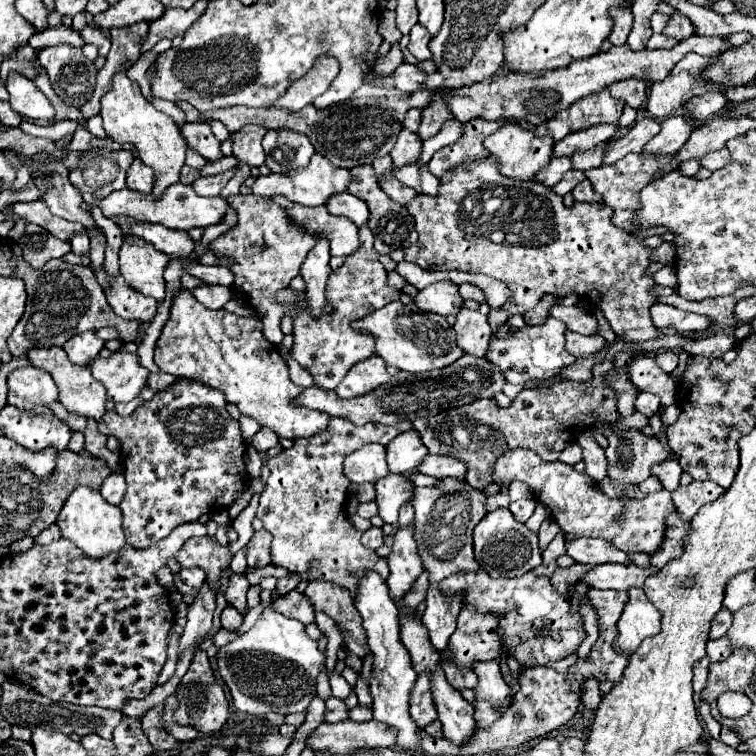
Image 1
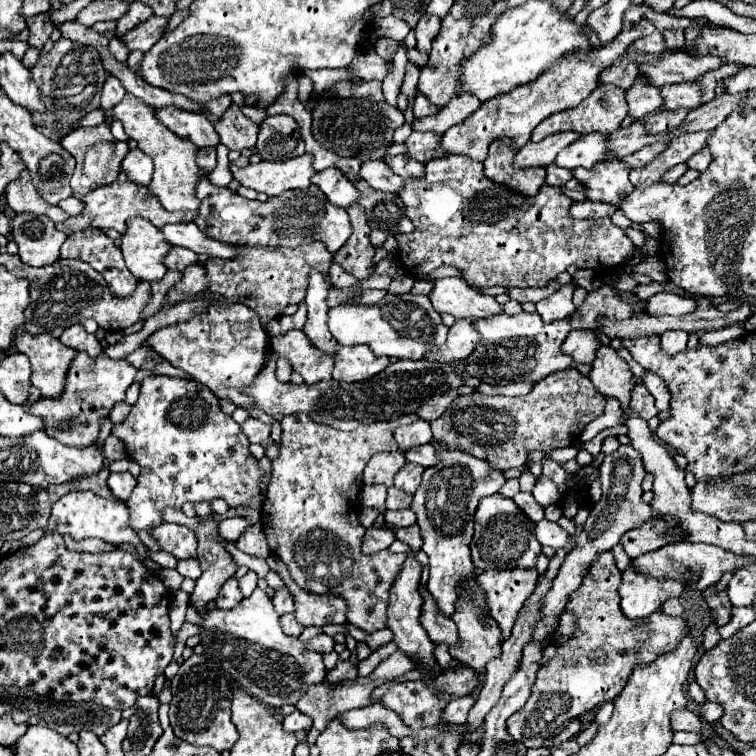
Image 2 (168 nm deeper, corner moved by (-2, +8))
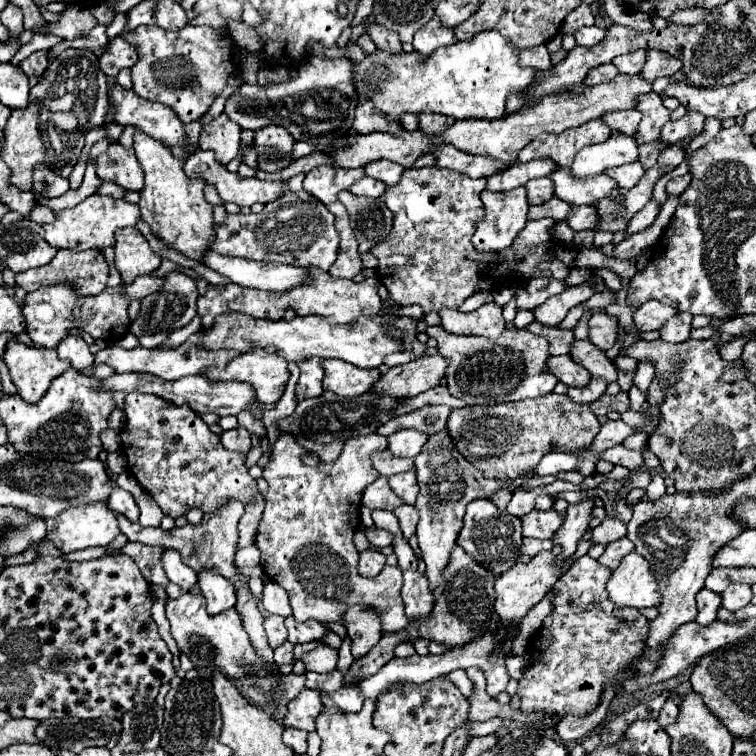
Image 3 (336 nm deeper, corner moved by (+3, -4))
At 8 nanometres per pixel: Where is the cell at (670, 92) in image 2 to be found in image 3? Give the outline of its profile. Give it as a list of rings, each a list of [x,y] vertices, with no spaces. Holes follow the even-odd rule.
[[[647,92],[637,98],[637,110],[643,114],[635,138],[641,144],[653,144],[661,140],[661,128],[669,120],[671,112],[663,106],[663,100],[657,92]]]

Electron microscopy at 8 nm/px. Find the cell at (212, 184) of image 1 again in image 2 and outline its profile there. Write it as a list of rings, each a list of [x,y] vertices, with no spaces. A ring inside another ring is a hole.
[[[200,176],[196,184],[196,196],[200,200],[198,216],[194,224],[208,236],[220,242],[244,242],[250,246],[302,246],[312,240],[326,244],[330,254],[336,254],[338,248],[352,234],[352,222],[346,210],[334,208],[326,196],[312,184],[306,192],[284,192],[272,196],[266,202],[246,200],[232,192],[212,184],[206,176]]]

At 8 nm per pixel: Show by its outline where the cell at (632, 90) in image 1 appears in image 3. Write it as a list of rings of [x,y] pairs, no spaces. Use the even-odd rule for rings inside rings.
[[[601,64],[597,68],[593,68],[587,76],[585,76],[585,84],[587,86],[595,86],[595,84],[603,84],[603,82],[609,82],[617,76],[617,68],[613,64]]]

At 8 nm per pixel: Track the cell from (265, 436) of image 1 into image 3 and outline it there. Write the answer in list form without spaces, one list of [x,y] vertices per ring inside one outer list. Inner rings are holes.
[[[237,426],[233,430],[225,430],[219,438],[221,438],[225,448],[237,450],[237,452],[247,452],[253,446],[253,438],[251,438],[251,434],[243,426]]]

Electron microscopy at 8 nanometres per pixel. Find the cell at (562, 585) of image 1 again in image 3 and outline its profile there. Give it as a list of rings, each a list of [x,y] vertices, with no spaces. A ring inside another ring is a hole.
[[[605,518],[601,522],[601,526],[591,530],[591,534],[593,534],[591,536],[593,544],[609,544],[609,542],[613,542],[617,538],[623,538],[627,534],[627,526],[623,522],[619,522],[619,520],[615,520],[615,518]]]

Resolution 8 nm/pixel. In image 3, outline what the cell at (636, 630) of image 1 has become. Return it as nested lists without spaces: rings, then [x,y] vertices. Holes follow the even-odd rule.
[[[631,552],[621,560],[619,568],[607,582],[607,592],[615,604],[639,610],[661,602],[661,594],[657,592],[657,584],[649,572],[649,562],[637,552]]]

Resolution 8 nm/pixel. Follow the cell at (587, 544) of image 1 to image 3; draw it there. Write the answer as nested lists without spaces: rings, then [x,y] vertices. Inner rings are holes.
[[[523,538],[521,544],[521,554],[527,556],[537,556],[541,550],[551,550],[553,542],[551,540],[537,540],[537,538]]]

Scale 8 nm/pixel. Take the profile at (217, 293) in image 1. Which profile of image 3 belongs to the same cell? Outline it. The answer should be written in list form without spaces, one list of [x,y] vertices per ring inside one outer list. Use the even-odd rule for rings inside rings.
[[[181,272],[167,274],[163,278],[163,286],[157,292],[153,292],[153,294],[149,294],[141,300],[141,310],[139,310],[137,318],[131,322],[129,332],[133,336],[137,336],[141,346],[157,348],[163,340],[167,340],[167,336],[173,330],[183,328],[185,324],[189,324],[195,318],[195,314],[197,314],[197,296],[199,296],[197,294],[197,284],[189,276],[185,276]]]

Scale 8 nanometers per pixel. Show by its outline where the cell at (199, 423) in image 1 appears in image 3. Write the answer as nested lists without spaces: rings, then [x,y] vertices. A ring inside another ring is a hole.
[[[131,392],[125,396],[123,410],[127,422],[123,426],[123,432],[119,432],[119,436],[123,436],[121,448],[127,456],[129,470],[167,516],[177,518],[191,508],[199,508],[201,512],[213,512],[213,508],[221,508],[221,504],[225,504],[225,498],[229,496],[237,496],[241,498],[241,502],[247,504],[249,498],[257,492],[257,482],[255,478],[249,476],[245,468],[247,454],[227,450],[221,444],[219,436],[211,432],[211,428],[201,420],[201,416],[193,412],[189,406],[175,406],[153,394]]]

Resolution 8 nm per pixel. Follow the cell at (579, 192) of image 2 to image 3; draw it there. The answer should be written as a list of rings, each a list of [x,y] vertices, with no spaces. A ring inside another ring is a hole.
[[[553,196],[551,200],[547,200],[547,202],[545,202],[545,204],[541,204],[541,206],[531,206],[531,208],[529,208],[527,218],[529,218],[529,220],[553,218],[555,222],[559,222],[559,220],[565,220],[565,216],[567,216],[569,208],[571,208],[569,204],[565,204],[561,198]]]

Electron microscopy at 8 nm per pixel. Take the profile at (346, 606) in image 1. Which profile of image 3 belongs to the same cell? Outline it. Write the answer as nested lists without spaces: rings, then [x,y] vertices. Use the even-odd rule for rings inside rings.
[[[291,616],[285,618],[285,628],[287,628],[287,632],[289,632],[287,640],[289,640],[291,644],[311,642],[311,640],[321,638],[321,636],[327,632],[327,628],[323,628],[323,626],[321,626],[319,622],[315,622],[315,620],[309,620],[309,622],[297,624]]]

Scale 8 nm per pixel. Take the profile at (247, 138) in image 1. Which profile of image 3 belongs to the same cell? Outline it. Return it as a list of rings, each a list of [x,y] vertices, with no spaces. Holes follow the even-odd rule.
[[[221,114],[219,118],[215,118],[207,126],[203,126],[201,138],[199,138],[199,148],[213,150],[215,160],[225,166],[239,154],[239,134],[241,134],[241,128],[237,128],[237,124],[233,124],[233,120],[229,120],[225,114]]]

